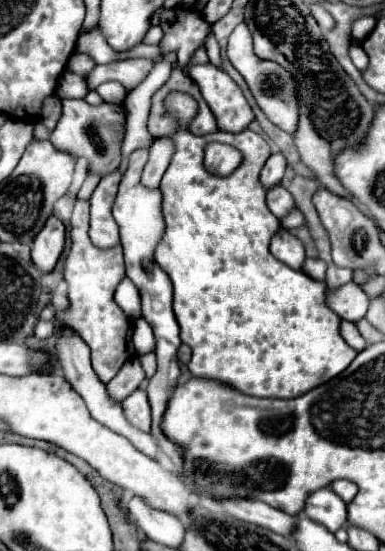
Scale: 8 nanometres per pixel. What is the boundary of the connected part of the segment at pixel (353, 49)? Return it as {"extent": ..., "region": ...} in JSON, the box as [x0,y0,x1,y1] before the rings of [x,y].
{"extent":[350,46,368,72],"region":[[[350,46],[350,58],[352,58],[354,66],[356,66],[360,72],[366,70],[366,66],[368,66],[368,56],[366,56],[366,52],[364,52],[360,46]]]}

